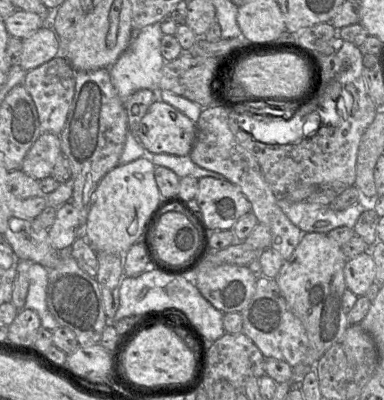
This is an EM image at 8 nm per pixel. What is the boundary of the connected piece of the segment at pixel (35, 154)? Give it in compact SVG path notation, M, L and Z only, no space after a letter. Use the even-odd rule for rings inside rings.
M42 133L24 157L20 169L36 180L51 175L56 159L62 154L59 135Z

